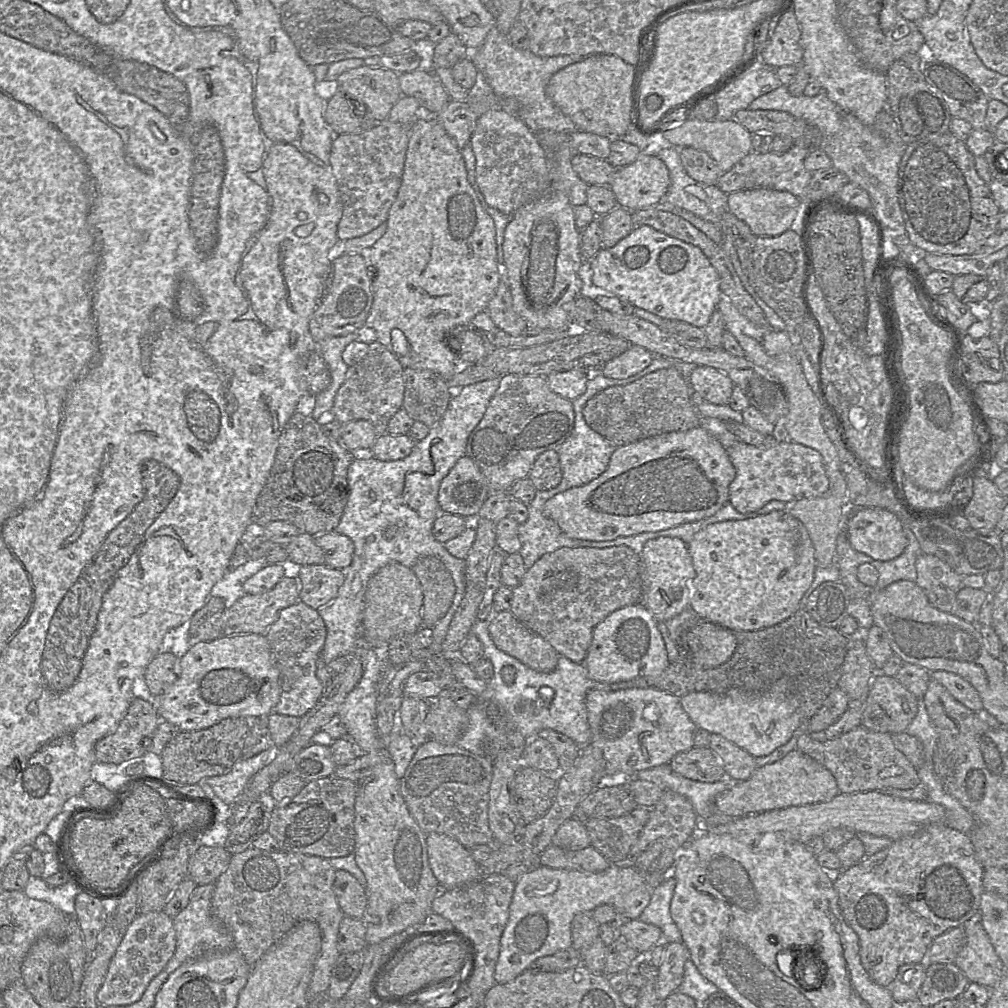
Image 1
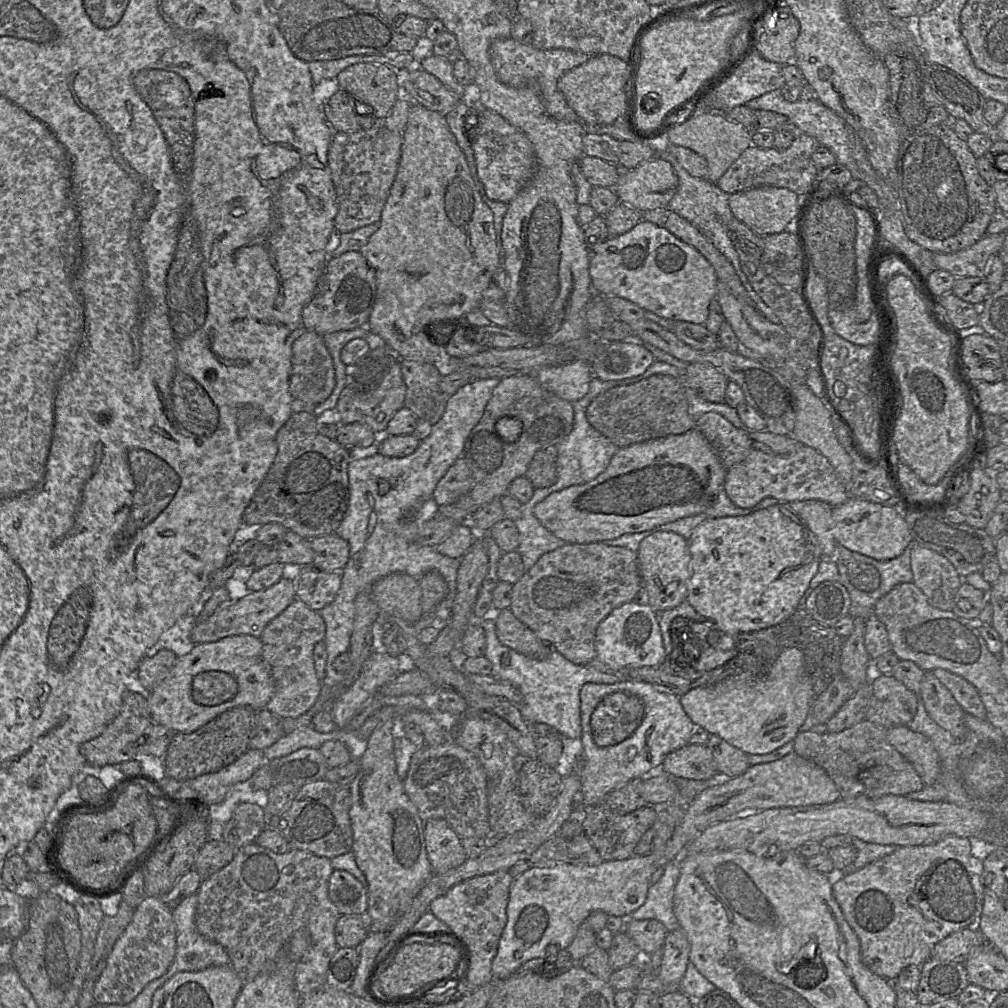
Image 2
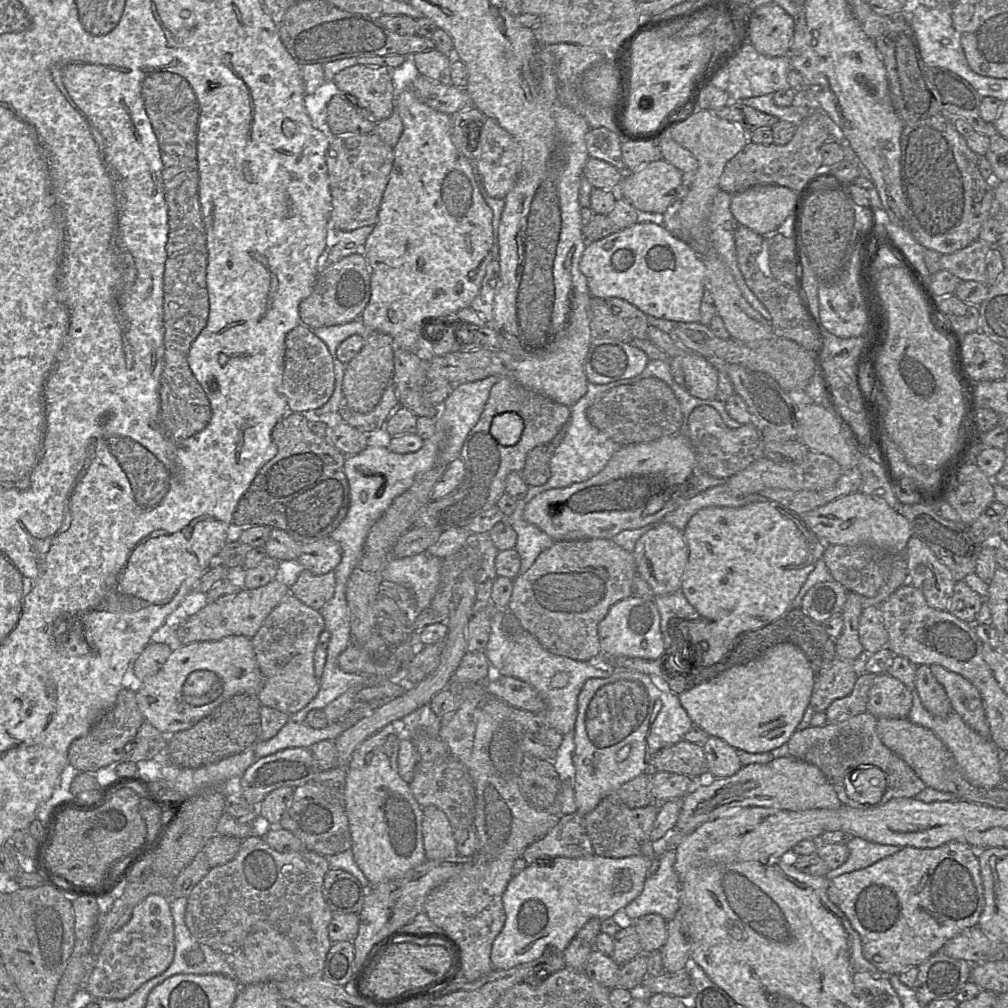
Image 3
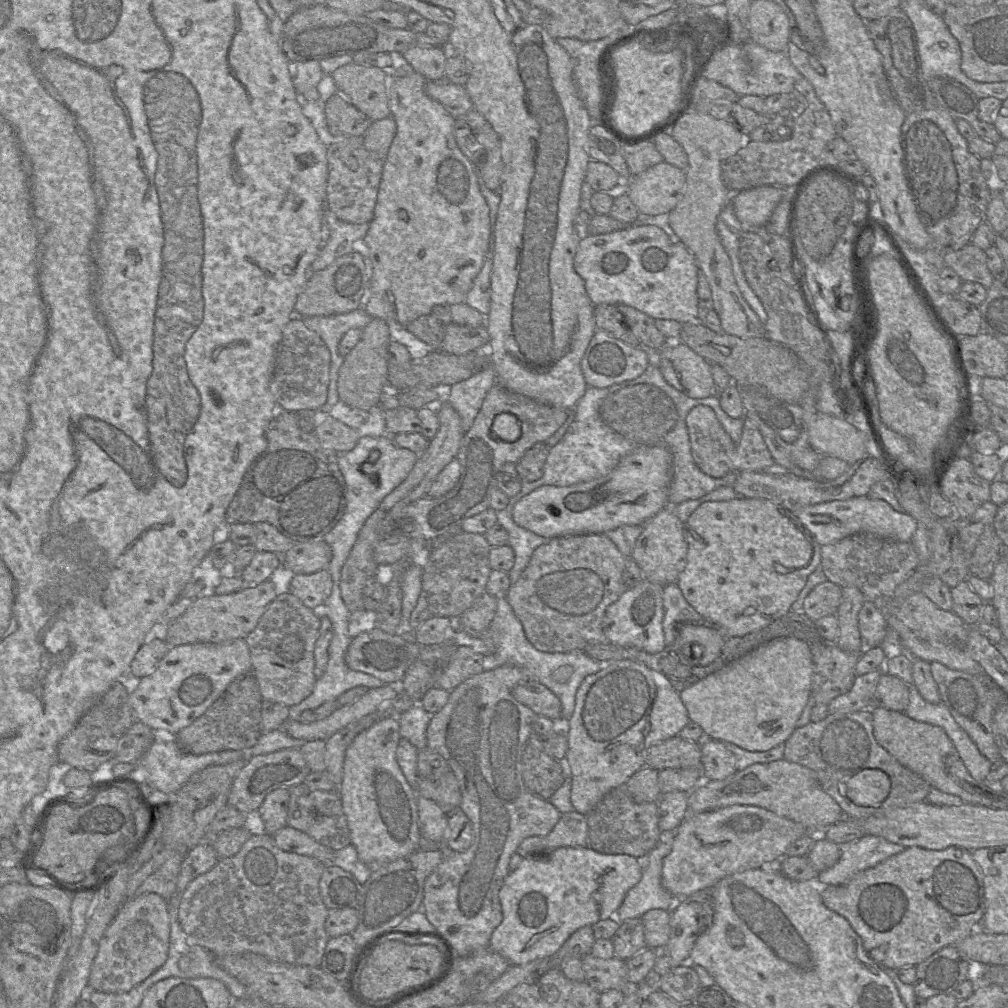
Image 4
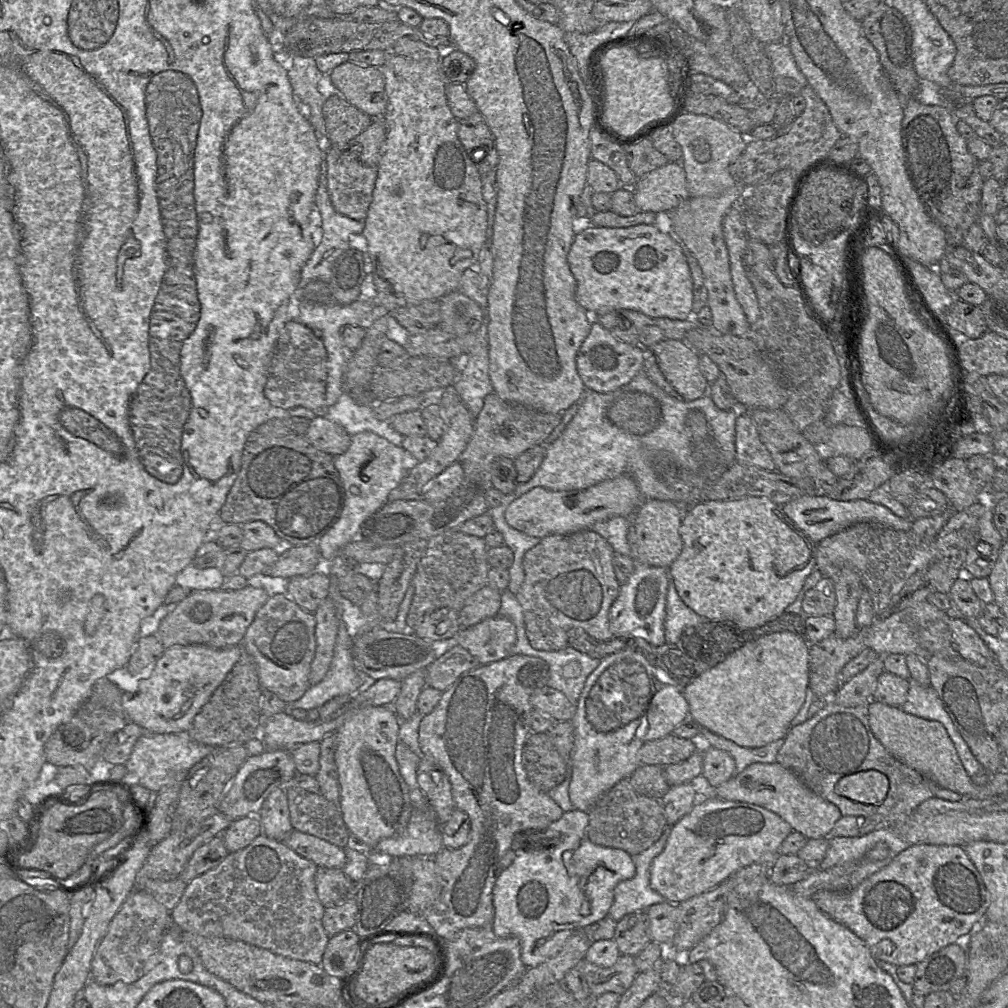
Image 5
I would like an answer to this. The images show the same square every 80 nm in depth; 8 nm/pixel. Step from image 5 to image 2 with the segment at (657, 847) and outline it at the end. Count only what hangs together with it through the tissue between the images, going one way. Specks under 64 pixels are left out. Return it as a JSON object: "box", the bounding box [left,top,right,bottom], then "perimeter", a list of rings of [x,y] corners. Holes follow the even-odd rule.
{"box":[628,861,680,932],"perimeter":[[[679,861],[668,862],[659,881],[649,886],[645,902],[628,919],[656,919],[669,932],[678,929],[680,925],[673,911],[673,898],[679,875]]]}

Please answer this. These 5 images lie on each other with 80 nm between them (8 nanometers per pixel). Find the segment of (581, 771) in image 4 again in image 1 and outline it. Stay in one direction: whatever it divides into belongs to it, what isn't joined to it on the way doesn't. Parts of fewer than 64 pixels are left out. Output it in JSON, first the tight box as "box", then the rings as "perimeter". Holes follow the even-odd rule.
{"box":[586,688,697,782],"perimeter":[[[629,688],[617,691],[591,690],[586,695],[586,708],[591,743],[599,747],[605,759],[606,782],[621,778],[635,778],[637,772],[669,764],[680,752],[694,746],[697,726],[684,711],[680,697],[656,688]]]}

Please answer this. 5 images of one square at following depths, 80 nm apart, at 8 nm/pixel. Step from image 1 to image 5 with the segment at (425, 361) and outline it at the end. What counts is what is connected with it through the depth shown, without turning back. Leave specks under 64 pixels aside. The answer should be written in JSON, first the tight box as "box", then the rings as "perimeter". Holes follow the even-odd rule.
{"box":[361,53,487,312],"perimeter":[[[386,53],[386,61],[380,68],[385,78],[387,94],[386,112],[382,117],[386,126],[386,139],[381,148],[381,156],[377,166],[377,178],[361,233],[367,240],[367,256],[372,263],[372,278],[376,296],[372,303],[383,306],[387,312],[402,306],[416,305],[423,301],[439,301],[450,292],[459,290],[463,272],[478,261],[480,251],[487,240],[487,206],[482,195],[482,180],[478,168],[467,154],[459,140],[459,120],[452,114],[446,98],[446,81],[440,60],[415,61],[403,56]]]}

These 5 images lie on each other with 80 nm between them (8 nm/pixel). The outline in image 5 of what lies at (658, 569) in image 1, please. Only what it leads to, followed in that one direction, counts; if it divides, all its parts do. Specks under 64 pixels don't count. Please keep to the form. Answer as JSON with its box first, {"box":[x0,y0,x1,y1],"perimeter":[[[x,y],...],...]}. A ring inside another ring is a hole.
{"box":[628,500,684,569],"perimeter":[[[644,500],[631,517],[631,531],[628,534],[628,541],[631,545],[633,559],[637,563],[647,566],[669,569],[682,551],[680,526],[684,513],[683,508],[672,501]]]}

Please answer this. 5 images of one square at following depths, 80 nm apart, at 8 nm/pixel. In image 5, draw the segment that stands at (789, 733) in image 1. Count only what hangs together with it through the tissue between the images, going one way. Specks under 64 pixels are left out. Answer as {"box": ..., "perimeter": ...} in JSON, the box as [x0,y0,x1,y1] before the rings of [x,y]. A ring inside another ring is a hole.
{"box":[683,631,809,748],"perimeter":[[[790,631],[764,635],[747,642],[683,688],[690,717],[700,727],[742,747],[758,748],[785,739],[791,721],[805,702],[809,687],[809,647],[802,635]]]}

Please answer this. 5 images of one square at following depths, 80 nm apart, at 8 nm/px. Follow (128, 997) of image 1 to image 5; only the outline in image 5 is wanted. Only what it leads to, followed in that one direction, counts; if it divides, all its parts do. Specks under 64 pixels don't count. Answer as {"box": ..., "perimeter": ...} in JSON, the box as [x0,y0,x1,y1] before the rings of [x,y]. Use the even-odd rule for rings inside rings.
{"box":[90,890,170,986],"perimeter":[[[133,890],[114,915],[106,935],[96,949],[90,980],[106,986],[139,980],[157,964],[158,951],[170,924],[170,911],[149,893]]]}

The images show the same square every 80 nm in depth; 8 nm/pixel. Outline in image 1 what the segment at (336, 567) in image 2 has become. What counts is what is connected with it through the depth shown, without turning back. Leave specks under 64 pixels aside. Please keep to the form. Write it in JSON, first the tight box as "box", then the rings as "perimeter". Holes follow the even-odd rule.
{"box":[314,531,354,571],"perimeter":[[[330,531],[314,538],[315,543],[323,550],[324,565],[344,571],[350,566],[354,554],[354,543],[349,537]]]}

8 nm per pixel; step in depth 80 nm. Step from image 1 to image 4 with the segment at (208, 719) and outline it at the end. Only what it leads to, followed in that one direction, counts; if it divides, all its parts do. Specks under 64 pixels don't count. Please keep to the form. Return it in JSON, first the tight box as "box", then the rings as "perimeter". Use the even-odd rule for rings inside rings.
{"box":[129,639,252,737],"perimeter":[[[245,639],[170,647],[155,671],[140,679],[137,689],[129,694],[129,704],[136,721],[166,737],[175,737],[202,716],[235,679],[248,673],[252,673],[252,663]]]}

